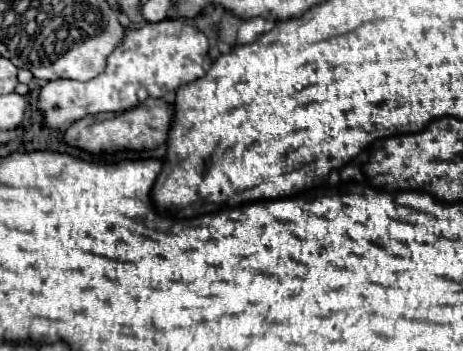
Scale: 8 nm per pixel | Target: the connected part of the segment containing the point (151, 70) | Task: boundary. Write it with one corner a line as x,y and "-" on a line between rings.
182,19
146,23
142,29
126,33
122,45
110,53
106,69
92,81
48,81
40,91
38,109
44,113
46,125
52,129
68,127
74,121
96,113
122,113
138,103
144,103
148,97
164,97
168,91
200,79
206,73
204,57
208,47
210,43
206,35

